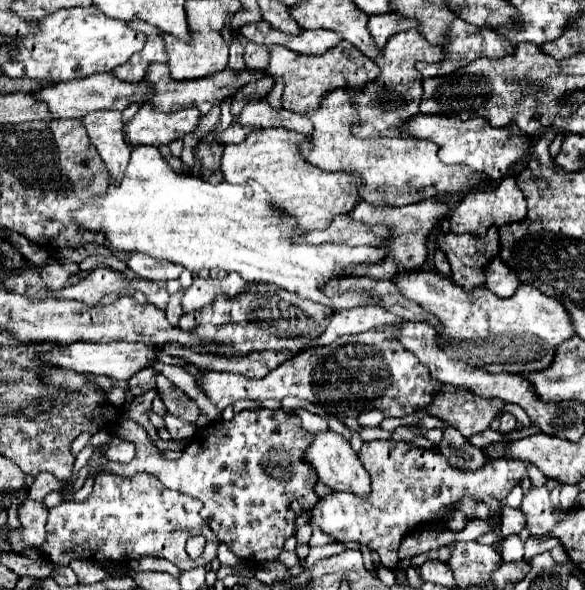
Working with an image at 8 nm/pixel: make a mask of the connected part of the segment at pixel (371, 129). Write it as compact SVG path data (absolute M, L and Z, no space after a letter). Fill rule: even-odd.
M412 28L400 34L394 34L390 42L386 44L382 56L376 58L376 64L380 66L380 76L376 82L366 86L364 90L348 90L348 94L358 104L358 116L360 124L354 128L354 134L358 136L372 136L372 138L410 138L400 130L408 118L420 114L420 98L422 98L422 74L416 70L416 62L424 60L428 64L440 62L444 58L442 46L430 44L420 30Z

